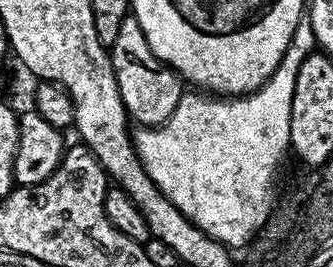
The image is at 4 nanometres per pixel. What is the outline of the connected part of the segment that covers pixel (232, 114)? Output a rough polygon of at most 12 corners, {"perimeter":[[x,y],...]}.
{"perimeter":[[303,17],[247,95],[182,94],[143,169],[230,249],[258,238],[290,150]]}

